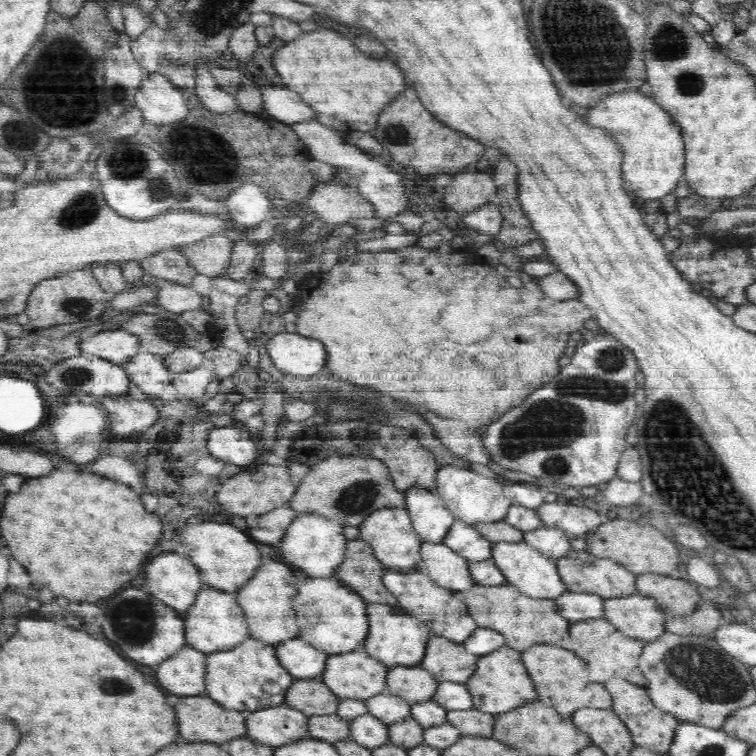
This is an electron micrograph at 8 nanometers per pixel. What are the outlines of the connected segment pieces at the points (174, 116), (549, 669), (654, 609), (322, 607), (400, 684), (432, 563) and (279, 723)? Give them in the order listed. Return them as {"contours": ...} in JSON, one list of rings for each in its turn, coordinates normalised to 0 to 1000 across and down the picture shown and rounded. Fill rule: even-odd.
{"contours":[[[[194,97],[179,124],[179,140],[200,164],[235,161],[249,151],[238,118],[209,97]]],[[[712,852],[696,860],[696,870],[690,876],[696,876],[696,884],[701,886],[701,897],[706,897],[712,923],[722,929],[722,934],[733,934],[738,944],[743,944],[743,950],[751,950],[762,937],[772,937],[772,934],[794,937],[794,929],[799,929],[799,937],[810,934],[810,921],[804,918],[804,913],[791,902],[788,905],[778,902],[778,881],[754,860],[743,860],[728,852]]],[[[836,786],[798,794],[798,816],[820,837],[853,849],[868,847],[881,836],[881,810],[858,790]]],[[[444,763],[407,765],[393,775],[393,788],[388,792],[388,806],[399,836],[397,844],[431,860],[433,865],[452,865],[479,857],[488,839],[488,819],[484,815],[484,796],[467,776],[458,775]]],[[[524,881],[515,884],[513,915],[533,923],[544,933],[573,923],[581,902],[575,894],[556,881]]],[[[560,716],[557,737],[558,751],[579,775],[606,783],[630,772],[620,755],[620,741],[585,717]]],[[[384,934],[349,937],[325,950],[328,974],[354,987],[384,984],[407,971],[407,947]]]]}

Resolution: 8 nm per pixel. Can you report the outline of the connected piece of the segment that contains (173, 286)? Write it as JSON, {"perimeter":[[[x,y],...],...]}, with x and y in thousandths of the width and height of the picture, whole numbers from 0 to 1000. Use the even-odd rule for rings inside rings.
{"perimeter":[[[214,372],[205,401],[221,411],[241,414],[266,407],[269,397],[270,393],[259,388],[254,378]]]}

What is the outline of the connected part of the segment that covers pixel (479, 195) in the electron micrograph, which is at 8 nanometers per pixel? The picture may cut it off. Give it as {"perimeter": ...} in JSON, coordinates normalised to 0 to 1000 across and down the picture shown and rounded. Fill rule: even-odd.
{"perimeter":[[[624,222],[606,229],[599,234],[598,243],[583,253],[587,267],[607,288],[652,267],[656,251],[651,231]]]}

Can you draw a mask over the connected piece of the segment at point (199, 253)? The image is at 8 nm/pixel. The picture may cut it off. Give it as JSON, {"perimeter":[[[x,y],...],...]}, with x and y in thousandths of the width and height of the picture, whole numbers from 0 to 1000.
{"perimeter":[[[283,310],[251,325],[243,325],[241,335],[262,362],[278,366],[296,366],[306,352],[307,319],[296,311]]]}

